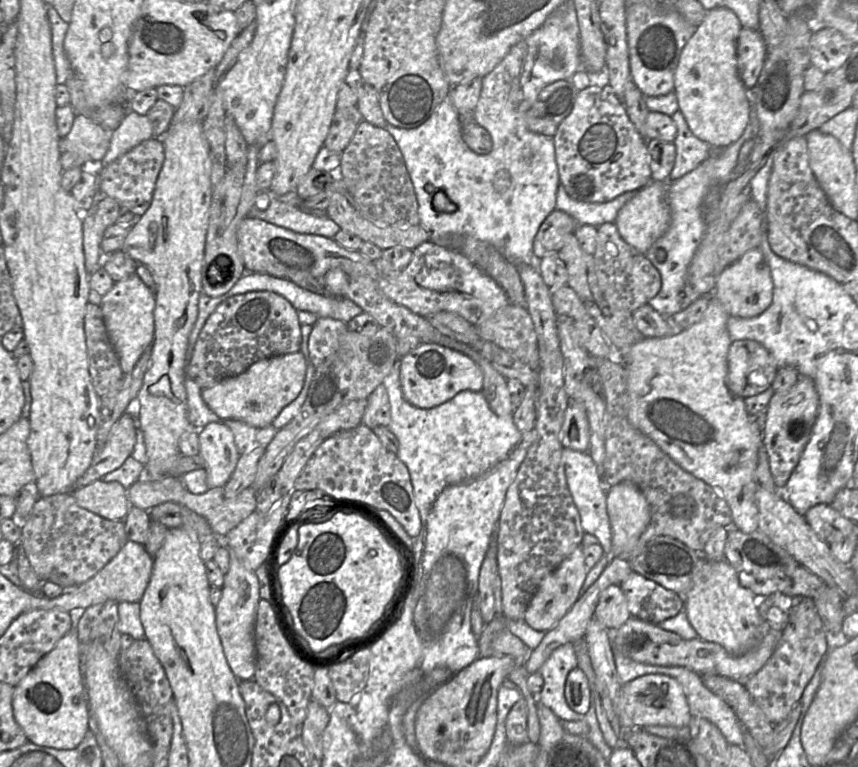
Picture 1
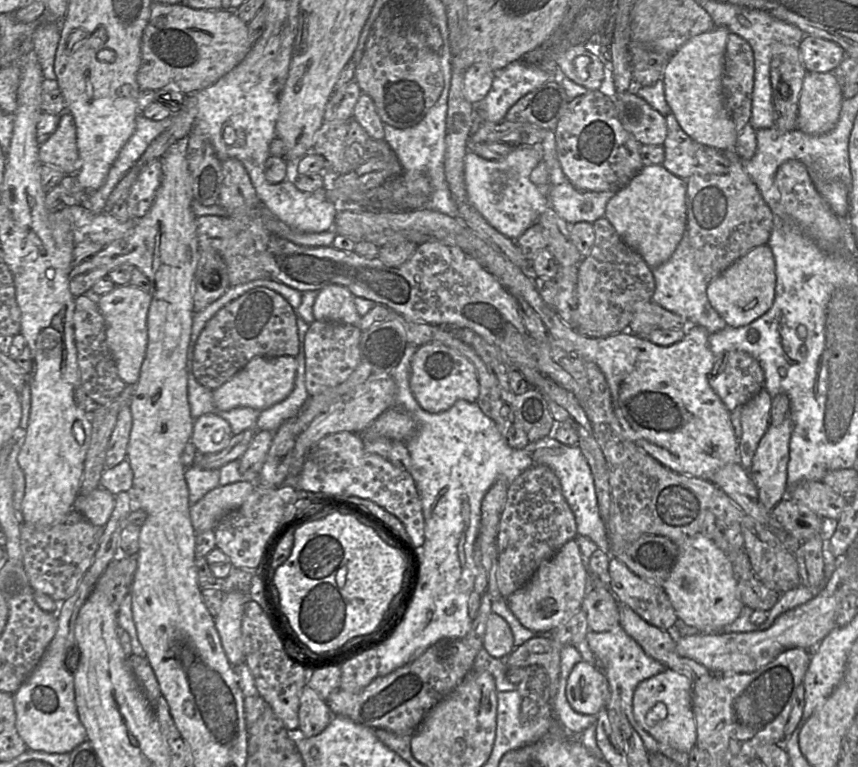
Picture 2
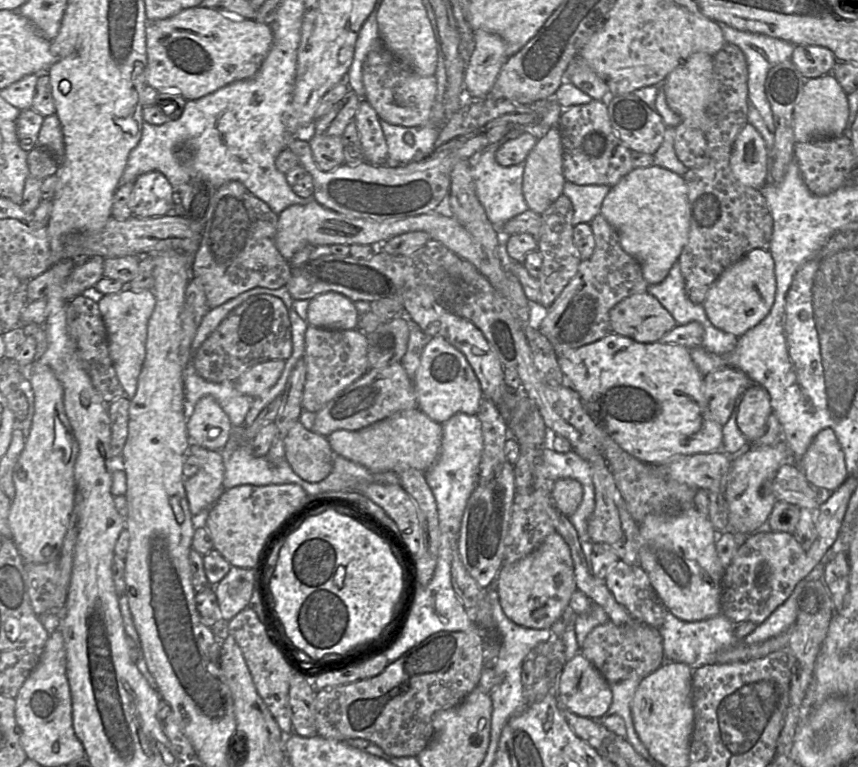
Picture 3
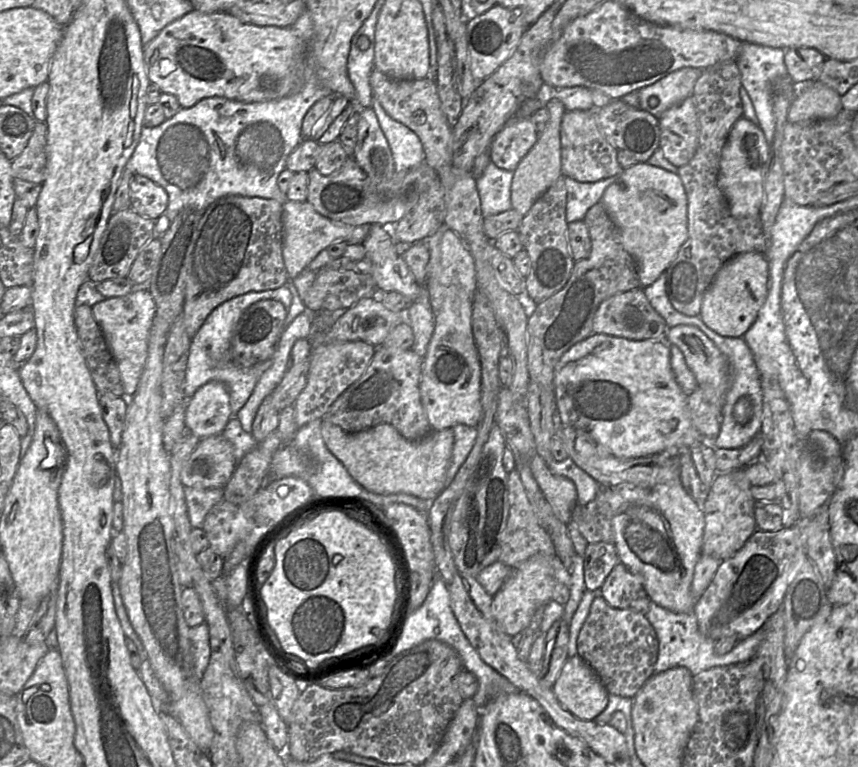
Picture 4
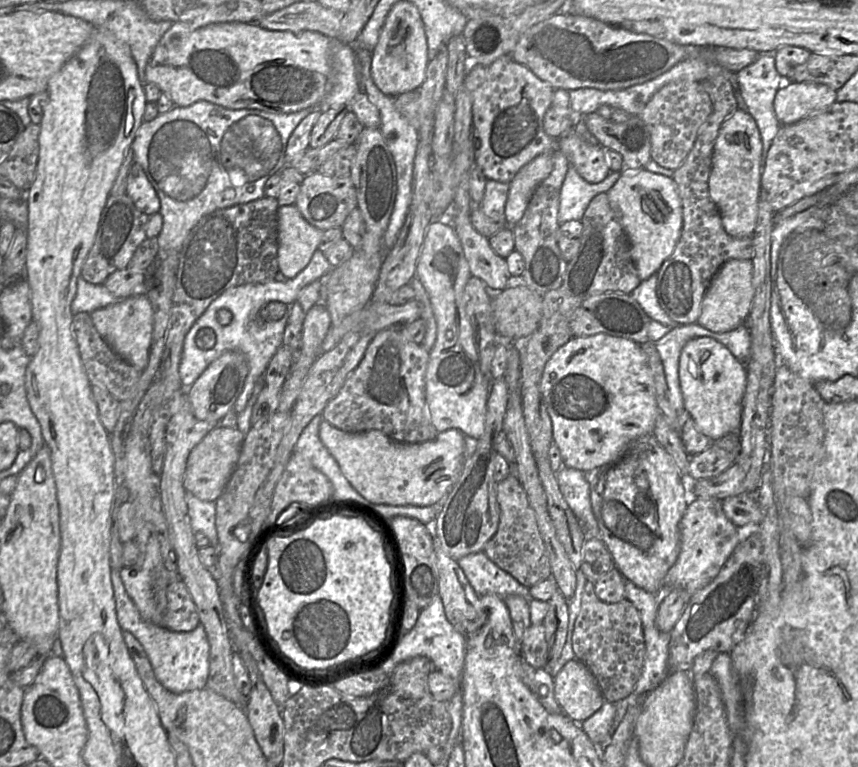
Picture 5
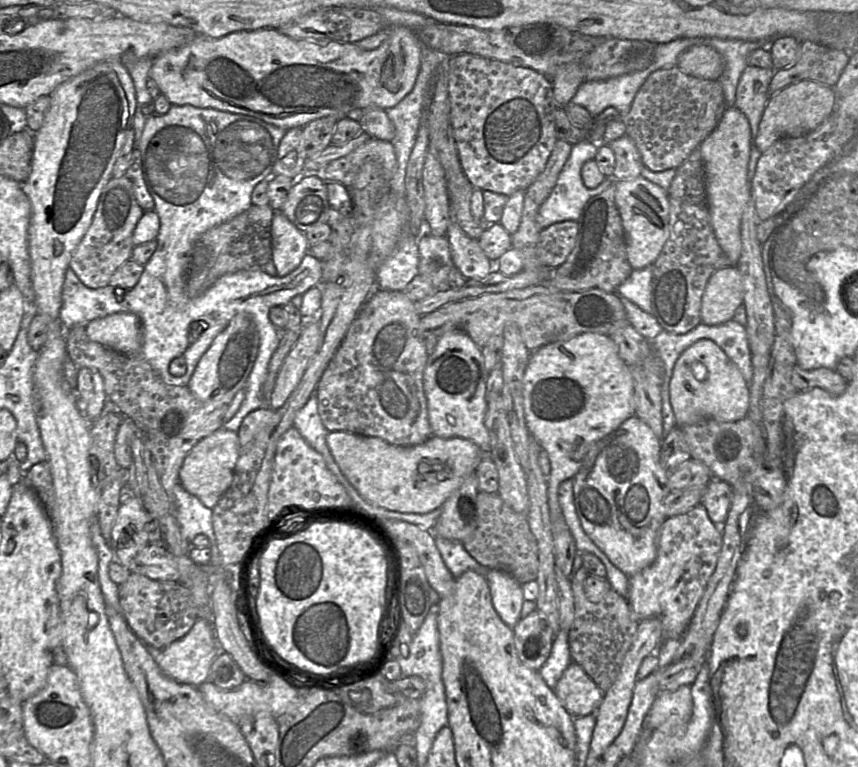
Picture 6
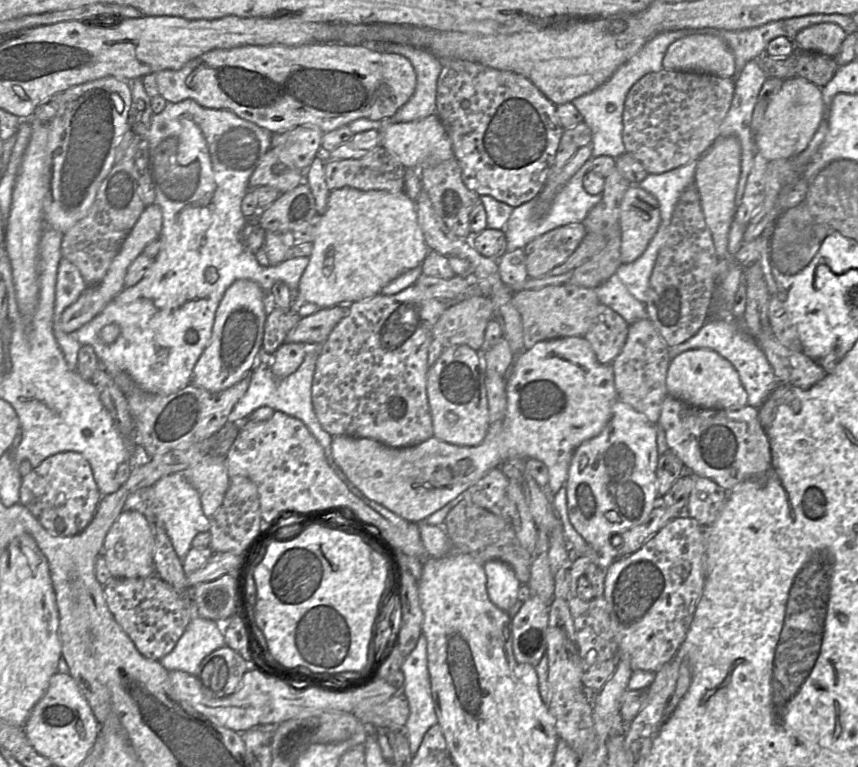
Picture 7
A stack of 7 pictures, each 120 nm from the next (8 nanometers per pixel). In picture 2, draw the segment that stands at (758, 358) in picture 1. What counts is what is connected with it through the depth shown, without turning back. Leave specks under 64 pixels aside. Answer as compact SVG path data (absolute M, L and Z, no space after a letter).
M738 350L717 357L709 379L711 388L730 412L764 389L764 381L759 361Z

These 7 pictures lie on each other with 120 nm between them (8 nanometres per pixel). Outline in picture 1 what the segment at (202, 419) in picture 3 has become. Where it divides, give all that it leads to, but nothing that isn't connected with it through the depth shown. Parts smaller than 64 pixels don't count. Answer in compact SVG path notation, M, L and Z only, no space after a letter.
M218 422L208 423L198 430L199 455L204 460L209 488L223 487L230 479L237 462L237 450L232 431Z

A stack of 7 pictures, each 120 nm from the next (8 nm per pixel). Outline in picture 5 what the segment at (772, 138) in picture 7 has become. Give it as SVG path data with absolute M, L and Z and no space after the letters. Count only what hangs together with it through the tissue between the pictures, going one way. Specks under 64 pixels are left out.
M787 82L775 96L775 114L781 125L790 125L827 109L836 102L836 96L825 84Z

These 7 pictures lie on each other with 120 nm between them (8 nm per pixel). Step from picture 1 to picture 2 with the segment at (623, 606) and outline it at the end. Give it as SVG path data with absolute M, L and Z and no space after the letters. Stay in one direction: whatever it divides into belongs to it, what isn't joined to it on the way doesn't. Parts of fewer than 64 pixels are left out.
M593 587L585 595L581 609L587 616L590 630L604 632L619 626L616 596L606 587Z

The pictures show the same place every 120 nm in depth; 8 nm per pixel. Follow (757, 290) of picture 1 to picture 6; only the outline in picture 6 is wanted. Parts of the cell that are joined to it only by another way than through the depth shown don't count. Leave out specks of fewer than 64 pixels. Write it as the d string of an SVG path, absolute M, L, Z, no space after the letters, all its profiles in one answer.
M736 265L717 270L707 282L701 302L702 324L716 326L733 320L739 306L743 305L743 279Z

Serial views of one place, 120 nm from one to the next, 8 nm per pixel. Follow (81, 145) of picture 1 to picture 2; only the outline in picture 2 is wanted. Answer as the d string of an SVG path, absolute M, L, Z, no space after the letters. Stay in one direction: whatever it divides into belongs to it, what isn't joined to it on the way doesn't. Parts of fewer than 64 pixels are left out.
M69 113L60 114L55 132L39 147L41 163L54 164L68 174L75 173L80 166L76 143L76 126Z

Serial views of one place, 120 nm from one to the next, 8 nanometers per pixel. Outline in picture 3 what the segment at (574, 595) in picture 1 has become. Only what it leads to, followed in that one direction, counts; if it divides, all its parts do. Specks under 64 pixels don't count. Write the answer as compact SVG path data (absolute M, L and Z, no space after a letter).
M553 533L529 555L513 562L503 564L495 580L495 588L504 614L515 624L532 629L550 629L569 606L572 594L577 590L574 565L568 544L562 536Z

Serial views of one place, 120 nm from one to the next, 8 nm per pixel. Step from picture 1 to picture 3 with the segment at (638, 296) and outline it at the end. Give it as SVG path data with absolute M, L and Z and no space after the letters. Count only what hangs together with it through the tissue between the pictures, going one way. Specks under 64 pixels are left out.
M601 213L593 218L590 226L595 239L594 253L589 259L581 261L576 275L552 305L546 309L538 327L539 331L553 346L557 357L563 351L591 344L613 333L610 323L610 310L629 296L647 292L649 287L649 284L643 277L640 263L623 250L618 232Z

